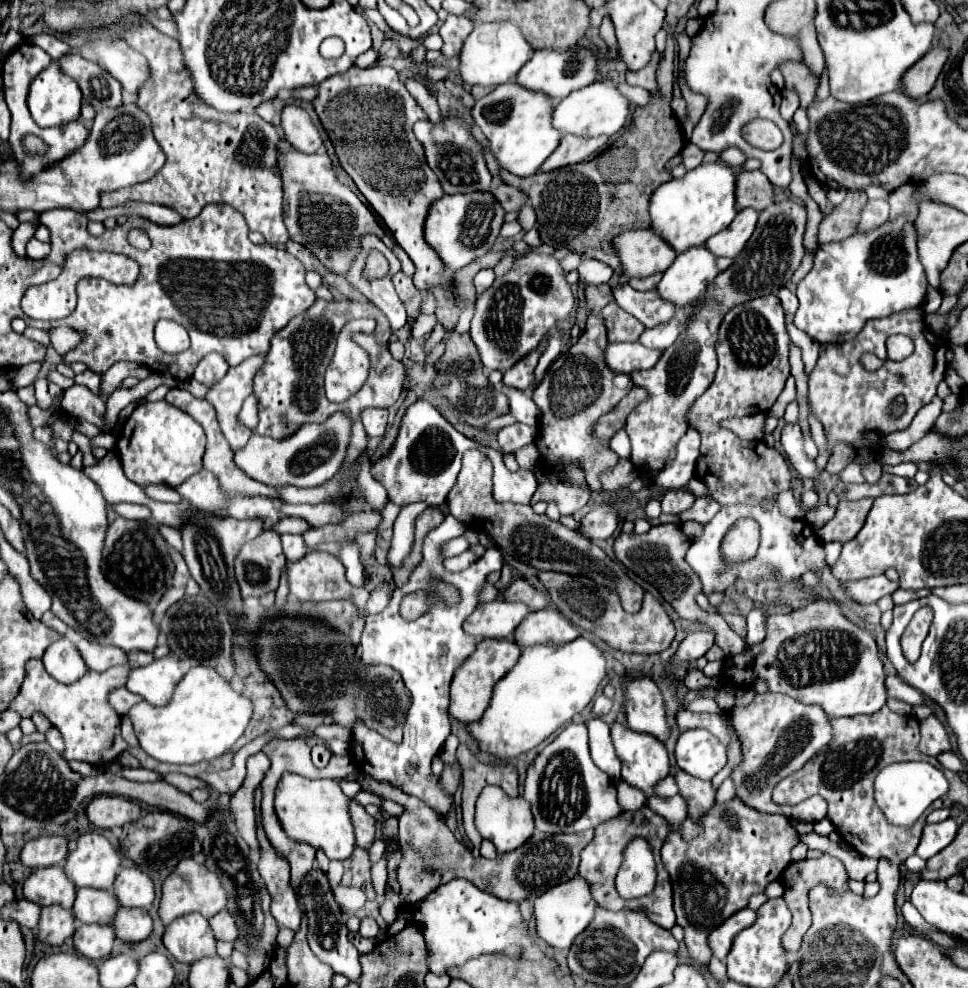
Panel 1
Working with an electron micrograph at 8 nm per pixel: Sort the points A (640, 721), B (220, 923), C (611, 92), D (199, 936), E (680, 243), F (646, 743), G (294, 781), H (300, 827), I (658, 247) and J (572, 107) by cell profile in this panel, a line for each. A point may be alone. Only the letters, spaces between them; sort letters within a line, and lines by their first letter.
A
B
C J
D
E
F
G H
I

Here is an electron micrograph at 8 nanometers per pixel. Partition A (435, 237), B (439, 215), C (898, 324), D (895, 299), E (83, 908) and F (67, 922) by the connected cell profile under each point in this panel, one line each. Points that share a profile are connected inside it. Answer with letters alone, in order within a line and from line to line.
A B
C
D
E
F

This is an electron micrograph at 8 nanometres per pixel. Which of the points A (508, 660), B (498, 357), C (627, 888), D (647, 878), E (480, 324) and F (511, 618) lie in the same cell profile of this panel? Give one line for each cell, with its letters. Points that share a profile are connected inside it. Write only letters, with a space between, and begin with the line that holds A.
A
B E
C D
F

